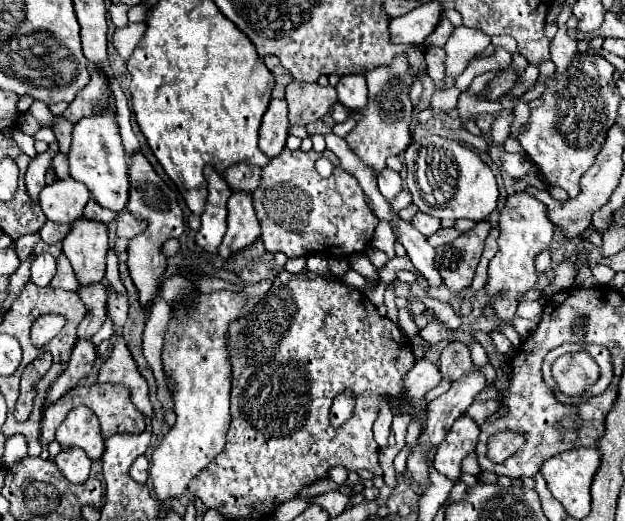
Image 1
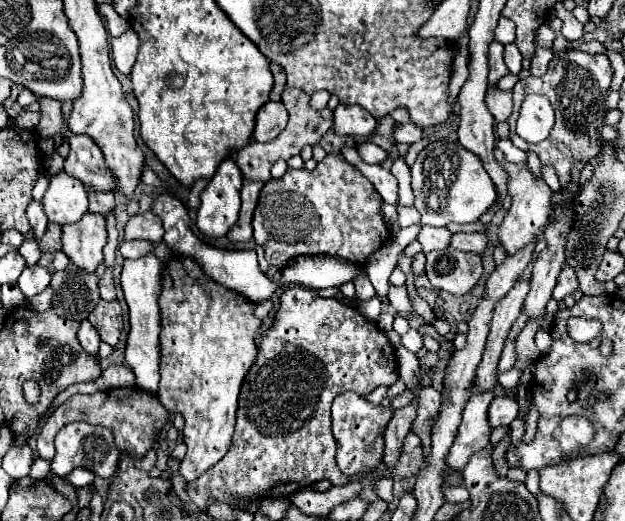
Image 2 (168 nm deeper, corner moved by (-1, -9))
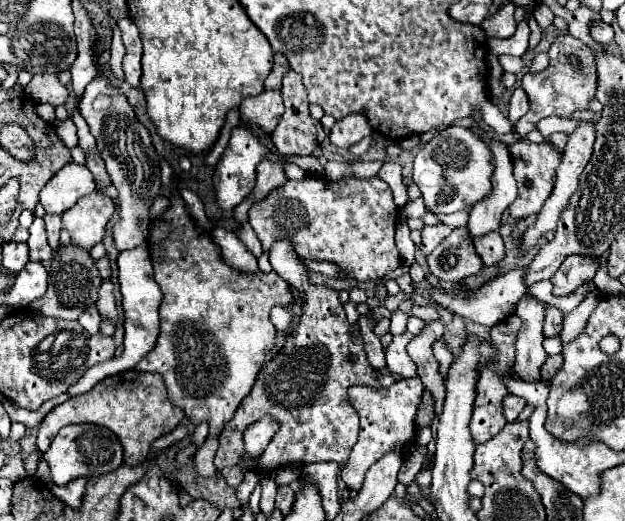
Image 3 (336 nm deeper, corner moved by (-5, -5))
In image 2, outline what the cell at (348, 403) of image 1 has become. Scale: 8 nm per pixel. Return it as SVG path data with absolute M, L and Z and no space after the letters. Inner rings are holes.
M344 392L338 394L332 402L332 434L336 438L338 444L338 452L336 452L336 462L338 468L346 474L346 476L354 476L366 468L376 466L378 462L382 462L382 452L384 452L384 440L382 440L382 432L388 424L388 420L392 418L392 412L396 408L406 406L412 400L412 396L408 392L400 394L388 408L384 406L372 406L368 404L360 394L356 392Z

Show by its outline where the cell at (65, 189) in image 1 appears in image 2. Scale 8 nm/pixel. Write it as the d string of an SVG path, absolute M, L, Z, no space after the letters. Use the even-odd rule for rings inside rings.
M60 172L50 178L50 186L42 198L44 212L50 222L60 226L78 222L88 212L88 196L86 188L80 180Z

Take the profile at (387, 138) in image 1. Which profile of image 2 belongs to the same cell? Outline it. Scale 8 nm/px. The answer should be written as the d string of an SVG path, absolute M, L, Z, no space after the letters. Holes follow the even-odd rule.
M366 142L366 144L360 144L356 146L360 158L366 162L366 164L382 164L386 158L388 158L388 152L382 150L380 146L372 144L372 142Z

